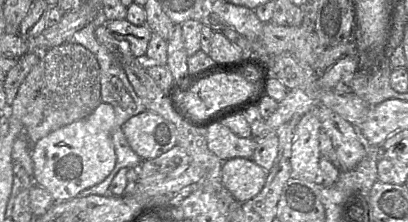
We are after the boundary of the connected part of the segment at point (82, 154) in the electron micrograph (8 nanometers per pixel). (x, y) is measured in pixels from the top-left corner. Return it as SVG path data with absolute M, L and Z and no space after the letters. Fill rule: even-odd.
M101 102L86 118L61 127L32 144L34 182L48 191L55 202L77 198L83 190L102 182L116 164L111 138L114 123L114 108Z

